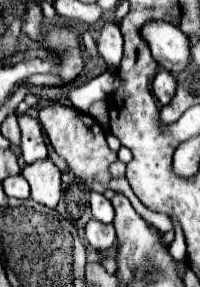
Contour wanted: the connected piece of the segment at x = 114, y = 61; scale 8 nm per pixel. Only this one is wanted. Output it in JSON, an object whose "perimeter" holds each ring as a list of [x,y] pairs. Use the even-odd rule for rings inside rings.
{"perimeter":[[[107,23],[101,29],[101,35],[97,39],[97,47],[99,47],[101,57],[107,63],[107,69],[117,71],[117,67],[121,63],[121,55],[123,55],[123,35],[121,35],[119,27],[113,23]]]}

